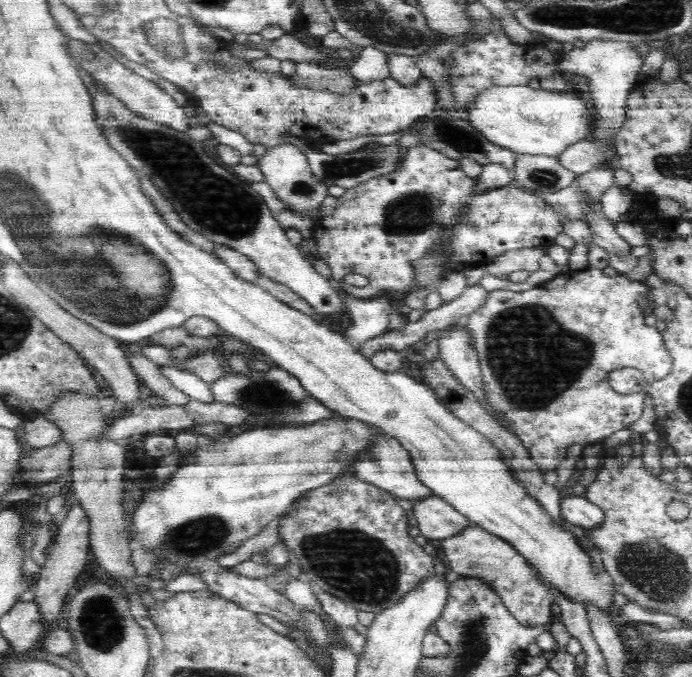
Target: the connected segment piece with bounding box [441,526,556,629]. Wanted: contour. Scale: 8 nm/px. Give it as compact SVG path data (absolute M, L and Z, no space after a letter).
M472 526L464 535L453 536L441 542L451 571L461 579L474 579L494 593L511 618L524 628L548 628L556 622L552 606L556 596L527 566L526 561L501 539Z

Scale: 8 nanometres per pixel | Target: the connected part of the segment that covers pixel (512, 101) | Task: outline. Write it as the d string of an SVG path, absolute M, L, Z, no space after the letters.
M526 85L483 88L468 100L459 116L484 139L512 152L556 156L566 145L586 140L592 110L589 104L570 93L532 89Z

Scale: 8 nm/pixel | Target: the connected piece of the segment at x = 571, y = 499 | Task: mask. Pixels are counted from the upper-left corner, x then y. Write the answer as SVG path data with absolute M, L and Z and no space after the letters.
M576 494L566 496L561 500L561 516L585 531L598 528L605 520L605 513L600 506Z

